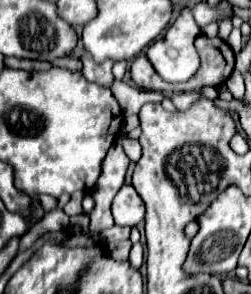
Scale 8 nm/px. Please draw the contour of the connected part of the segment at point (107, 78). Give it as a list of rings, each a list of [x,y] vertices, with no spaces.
[[[105,60],[103,64],[99,64],[99,76],[93,76],[93,78],[95,78],[95,82],[99,82],[99,80],[101,80],[101,86],[111,86],[111,82],[113,82],[111,66],[113,66],[113,62],[111,62],[111,60]]]

